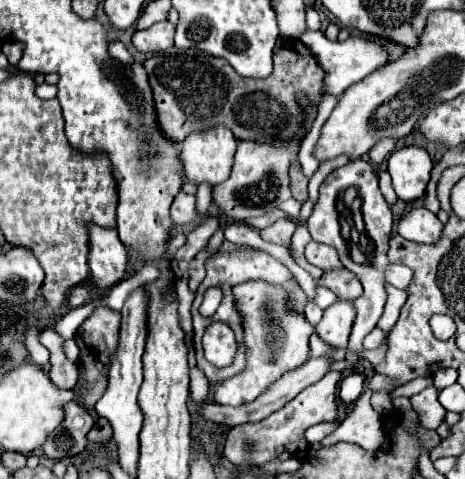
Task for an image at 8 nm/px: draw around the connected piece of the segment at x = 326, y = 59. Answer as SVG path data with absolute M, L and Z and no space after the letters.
M305 29L299 39L303 41L303 45L307 45L307 49L317 57L319 67L323 69L323 89L321 95L333 95L339 97L349 85L361 81L363 77L371 75L373 71L377 71L381 65L387 63L387 53L361 37L349 37L347 41L329 41L321 31L313 31L313 29Z

